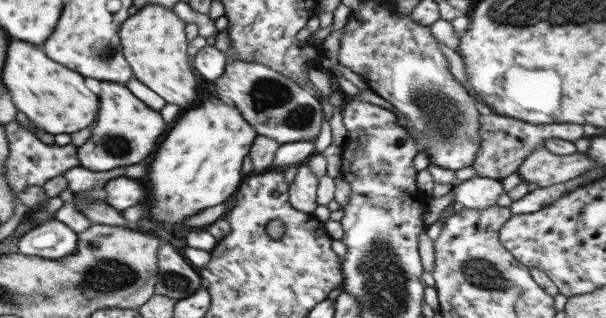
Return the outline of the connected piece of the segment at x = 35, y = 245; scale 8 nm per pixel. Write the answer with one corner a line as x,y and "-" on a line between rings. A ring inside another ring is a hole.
49,219
23,235
17,250
22,255
57,260
77,248
78,234
58,219

